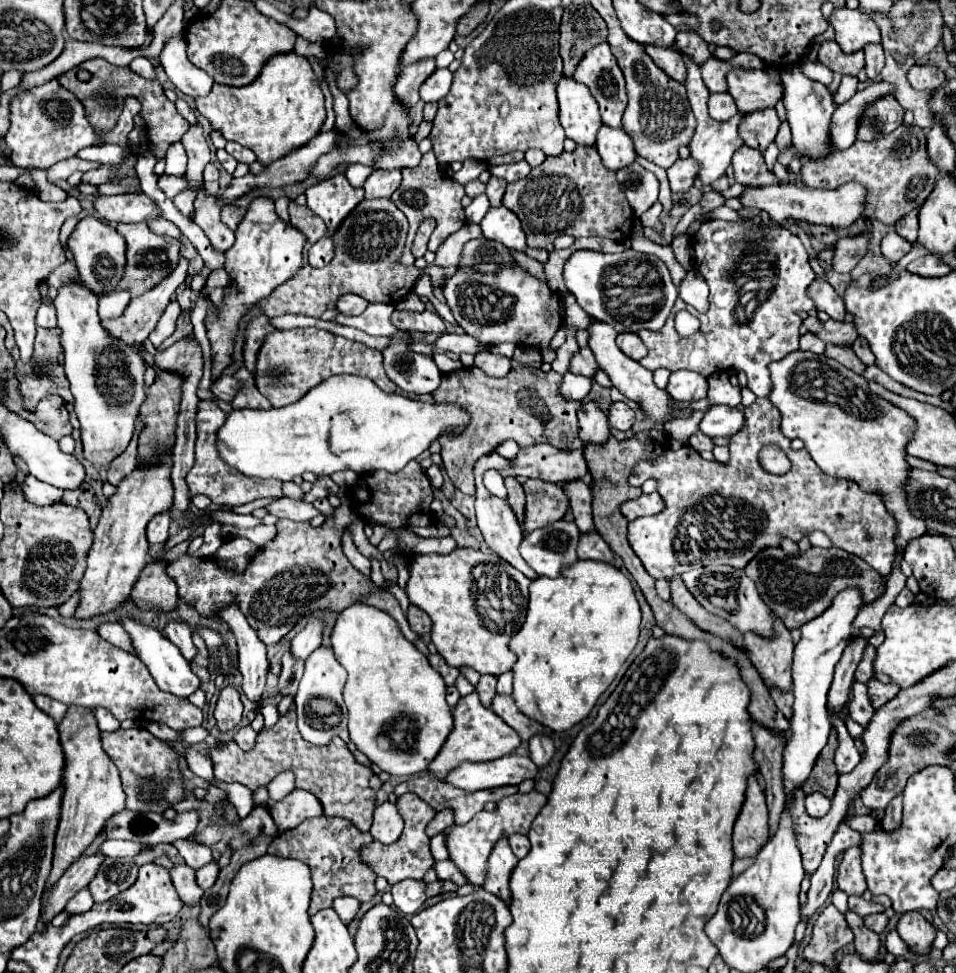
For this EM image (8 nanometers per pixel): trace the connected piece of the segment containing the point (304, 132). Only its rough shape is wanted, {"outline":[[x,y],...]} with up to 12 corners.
{"outline":[[270,58],[246,88],[214,84],[196,108],[264,166],[326,120],[312,64]]}

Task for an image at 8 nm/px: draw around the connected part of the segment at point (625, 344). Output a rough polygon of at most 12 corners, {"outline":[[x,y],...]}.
{"outline":[[634,332],[618,334],[616,344],[628,358],[642,360],[648,354]]}

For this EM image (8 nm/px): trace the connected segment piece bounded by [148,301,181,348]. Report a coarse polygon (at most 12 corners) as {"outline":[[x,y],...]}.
{"outline":[[171,301],[148,339],[155,348],[171,336],[181,313]]}

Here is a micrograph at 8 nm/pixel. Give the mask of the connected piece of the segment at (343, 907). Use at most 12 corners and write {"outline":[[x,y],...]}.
{"outline":[[336,898],[334,910],[344,924],[350,924],[358,914],[356,898]]}

